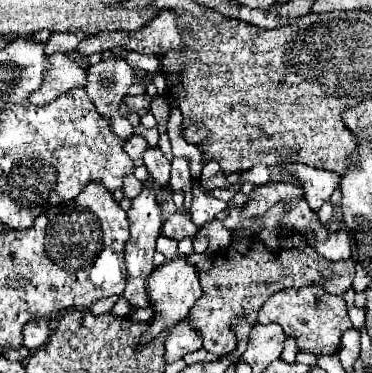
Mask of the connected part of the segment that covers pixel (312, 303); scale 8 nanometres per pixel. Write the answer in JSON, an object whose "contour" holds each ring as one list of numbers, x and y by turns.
{"contour":[[304,286,304,288,284,288,272,294,258,312,258,322,270,324,276,322,284,328,286,336,296,340,300,352,312,352,316,356,336,354,340,348,340,336,344,330,352,328,352,322,346,312,346,302,342,296,328,294,322,286]]}

